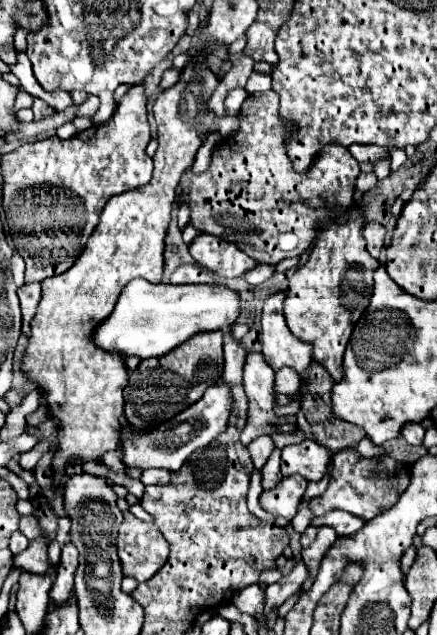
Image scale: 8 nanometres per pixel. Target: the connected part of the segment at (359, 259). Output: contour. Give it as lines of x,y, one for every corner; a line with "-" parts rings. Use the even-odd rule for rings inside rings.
338,217
334,223
330,223
330,227
324,227
322,231
318,231
316,245
310,251
308,261
292,275
290,287
288,287
288,293
284,299
284,317
286,317
290,331
300,341
310,343
314,347
312,359
316,363
320,363
322,367
326,367
326,371
330,373
334,383
338,383
338,379
342,379
342,375
344,375
344,371
342,371
344,349
350,341
354,325
360,321
360,317
364,315
364,311
370,303
370,295
372,295
372,287
374,287
372,275
378,269
378,259
374,259
366,251
366,241
362,239
364,221
362,219
340,221
340,219
344,219
344,217

